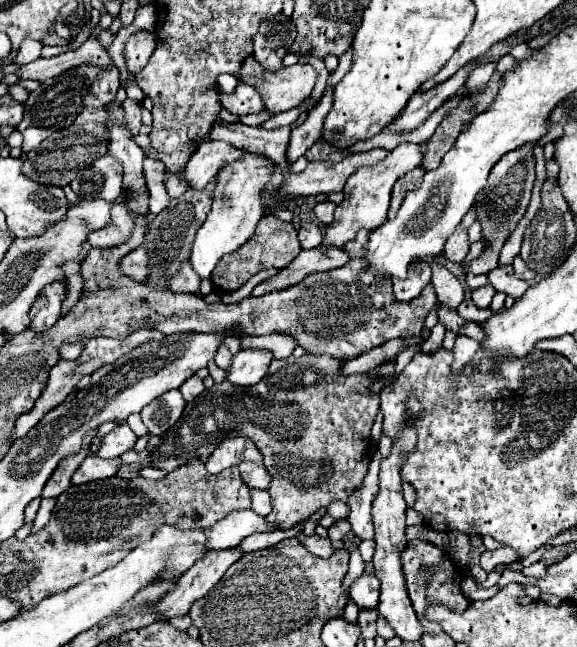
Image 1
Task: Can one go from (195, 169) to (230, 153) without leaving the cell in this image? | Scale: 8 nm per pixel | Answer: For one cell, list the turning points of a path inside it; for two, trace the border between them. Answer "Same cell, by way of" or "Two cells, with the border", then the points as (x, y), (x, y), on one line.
Same cell, by way of (212, 160)

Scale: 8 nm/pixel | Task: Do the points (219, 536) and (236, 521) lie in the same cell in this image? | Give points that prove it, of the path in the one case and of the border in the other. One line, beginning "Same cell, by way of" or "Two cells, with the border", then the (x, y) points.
Same cell, by way of (232, 532)

